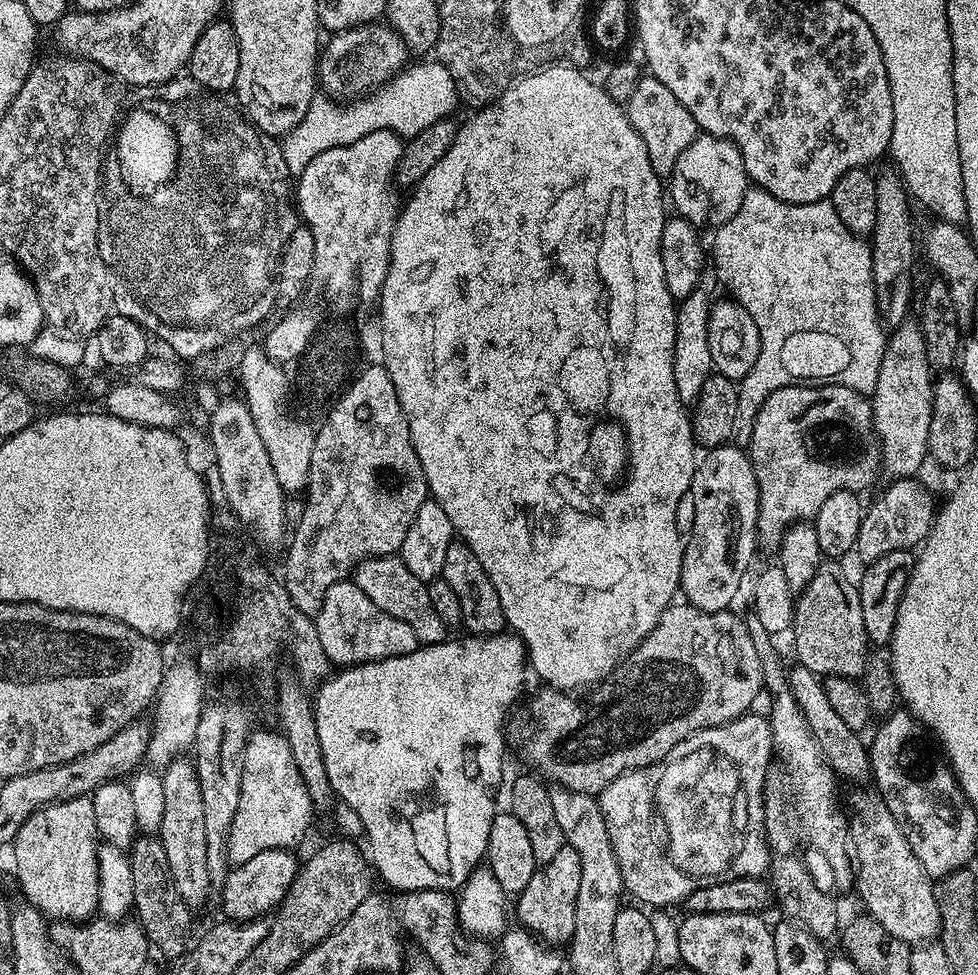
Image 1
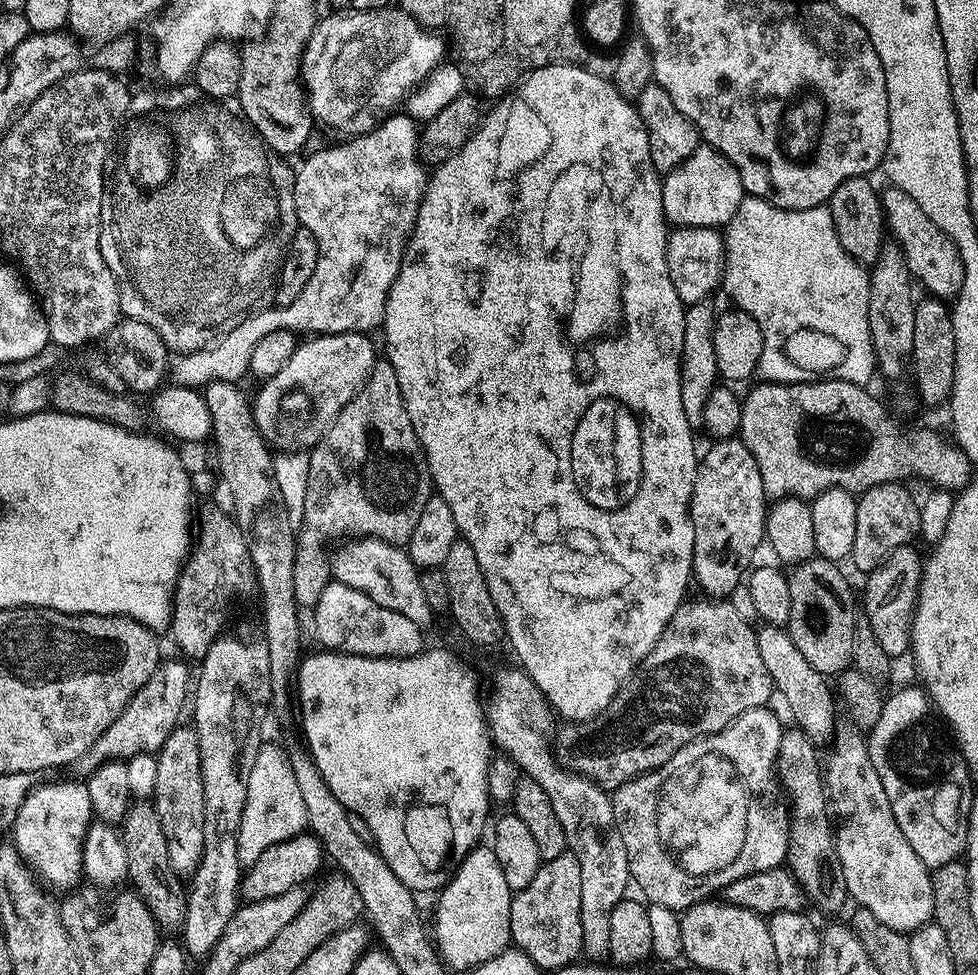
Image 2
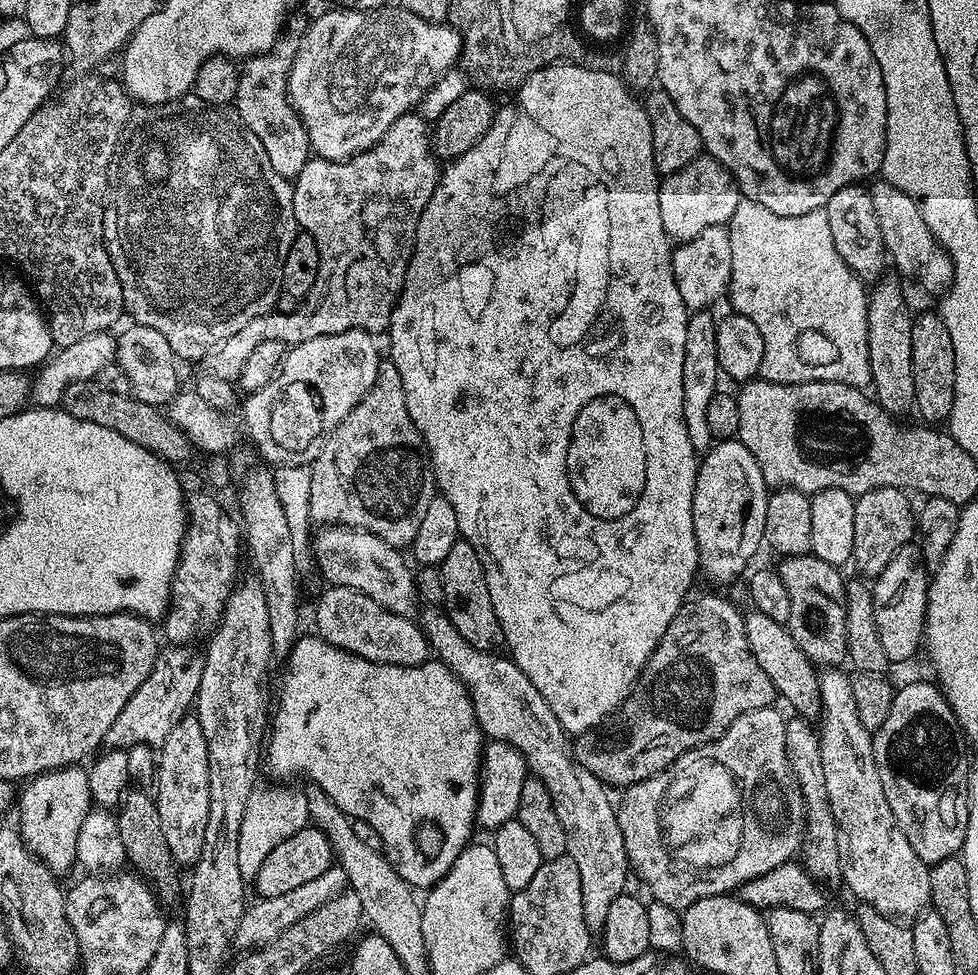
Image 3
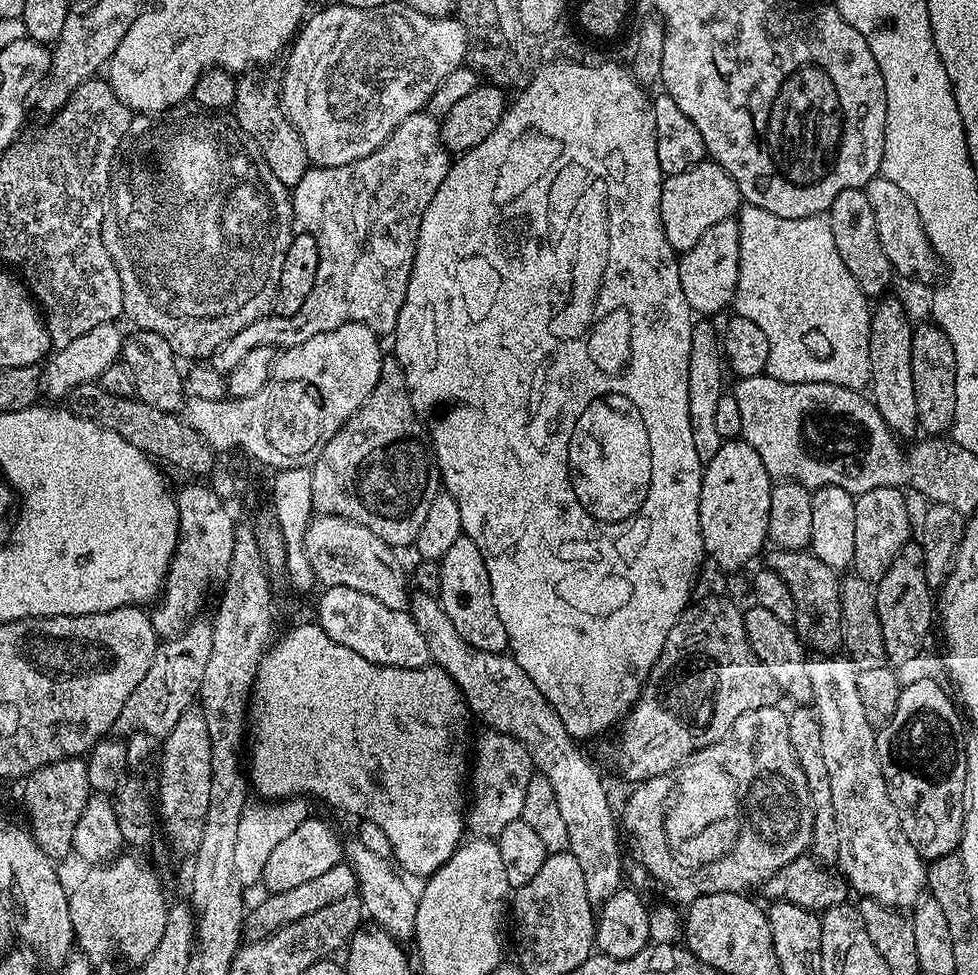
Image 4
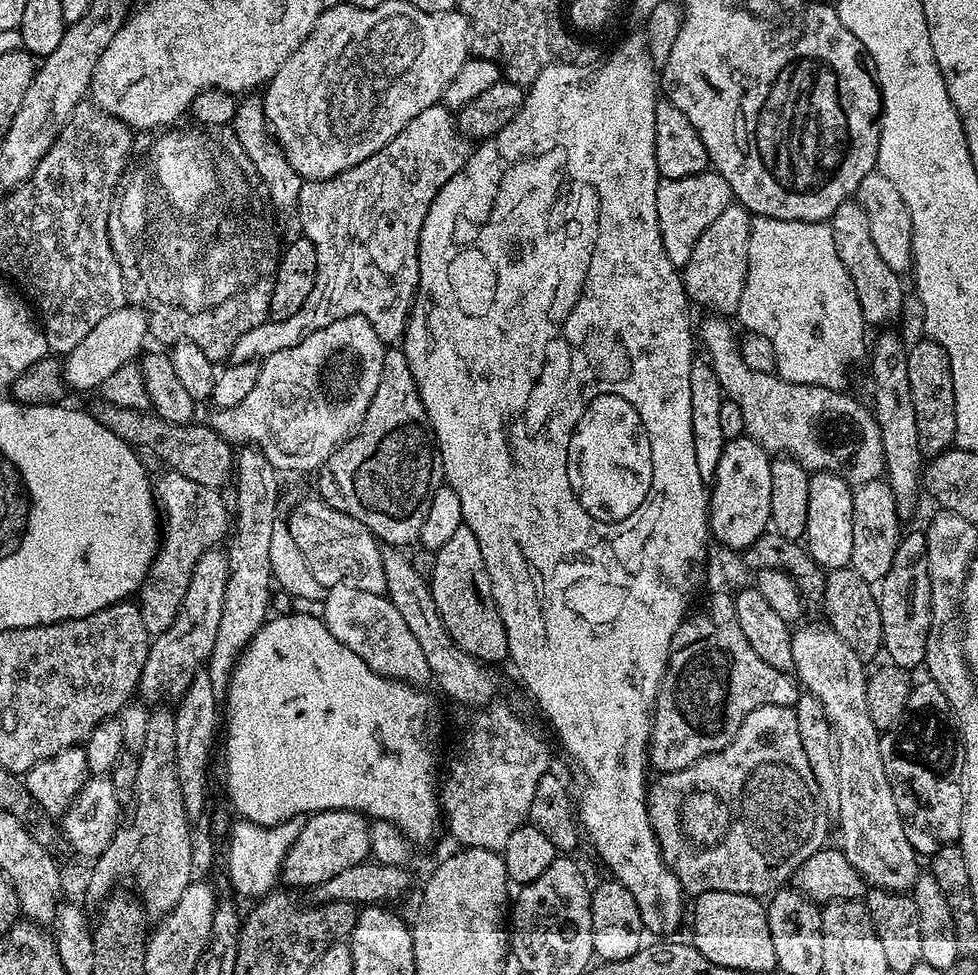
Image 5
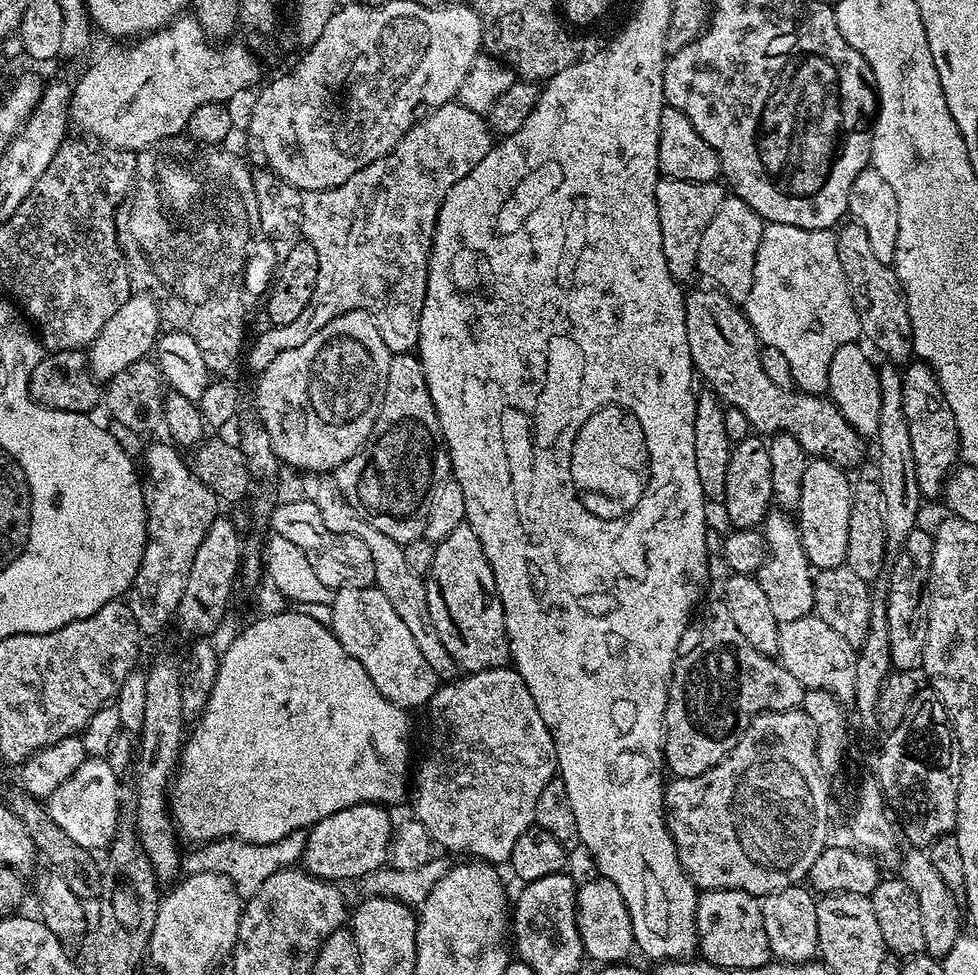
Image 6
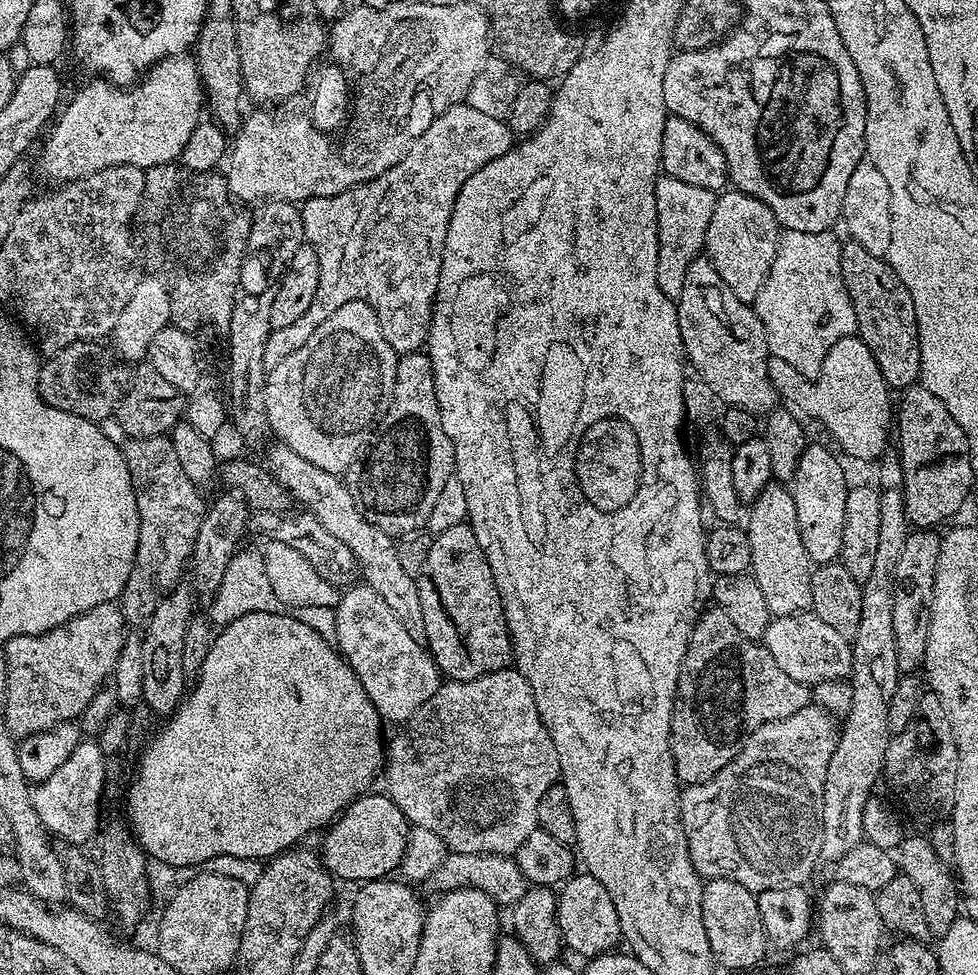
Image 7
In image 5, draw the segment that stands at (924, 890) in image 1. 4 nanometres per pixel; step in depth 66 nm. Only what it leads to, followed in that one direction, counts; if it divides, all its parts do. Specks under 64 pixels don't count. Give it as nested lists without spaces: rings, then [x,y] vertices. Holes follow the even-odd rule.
[[[828,626],[800,628],[792,633],[792,668],[794,676],[814,698],[822,702],[828,724],[834,733],[838,802],[834,815],[840,819],[838,847],[850,858],[850,866],[862,874],[873,888],[907,893],[922,871],[918,853],[910,846],[898,806],[894,806],[894,790],[886,778],[880,753],[882,733],[870,722],[866,710],[866,664]]]

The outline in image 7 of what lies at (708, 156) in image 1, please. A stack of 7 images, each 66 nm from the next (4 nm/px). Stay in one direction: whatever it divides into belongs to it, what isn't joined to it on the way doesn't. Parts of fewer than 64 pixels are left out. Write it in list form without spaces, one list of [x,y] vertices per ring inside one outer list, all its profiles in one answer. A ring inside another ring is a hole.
[[[661,175],[656,182],[656,229],[658,230],[658,286],[670,297],[682,294],[682,282],[686,282],[686,270],[695,260],[701,259],[706,230],[710,230],[710,214],[714,214],[717,193],[702,190],[702,186],[690,186],[690,182],[678,182],[678,178]]]

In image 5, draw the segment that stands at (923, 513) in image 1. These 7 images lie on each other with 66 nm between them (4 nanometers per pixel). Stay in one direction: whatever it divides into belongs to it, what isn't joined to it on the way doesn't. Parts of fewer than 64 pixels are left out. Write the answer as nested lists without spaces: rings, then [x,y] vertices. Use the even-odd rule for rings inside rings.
[[[887,479],[871,480],[859,485],[853,491],[852,497],[854,498],[854,547],[850,553],[850,567],[868,584],[876,586],[886,578],[890,562],[894,562],[894,550],[898,550],[898,542],[902,535],[902,521]]]

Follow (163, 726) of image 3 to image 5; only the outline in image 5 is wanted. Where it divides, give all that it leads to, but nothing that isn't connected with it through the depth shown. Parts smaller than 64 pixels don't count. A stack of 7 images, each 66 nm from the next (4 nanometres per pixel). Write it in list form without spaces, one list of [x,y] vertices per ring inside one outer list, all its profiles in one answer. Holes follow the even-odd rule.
[[[220,546],[206,550],[190,574],[190,582],[174,622],[167,625],[148,645],[146,666],[140,675],[138,689],[141,701],[152,706],[161,702],[175,702],[184,693],[186,686],[190,686],[197,672],[201,671],[202,665],[214,650],[214,638],[218,638],[222,602],[226,602],[226,582],[229,578],[227,551]]]

